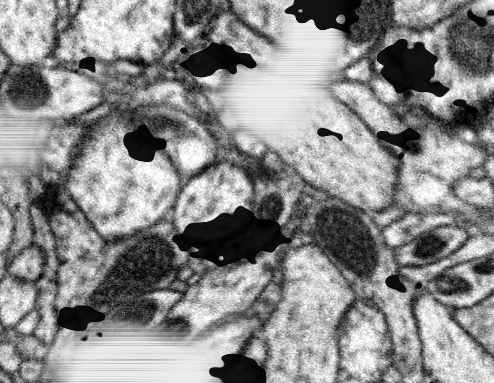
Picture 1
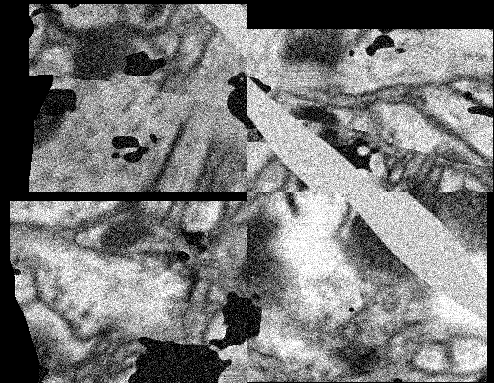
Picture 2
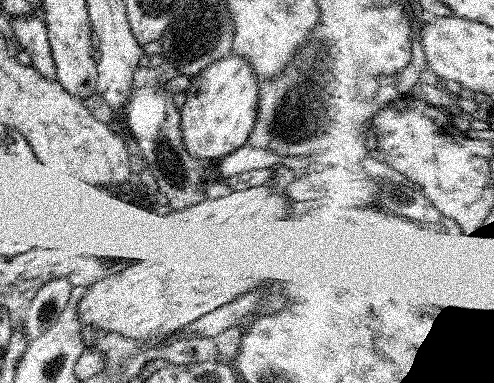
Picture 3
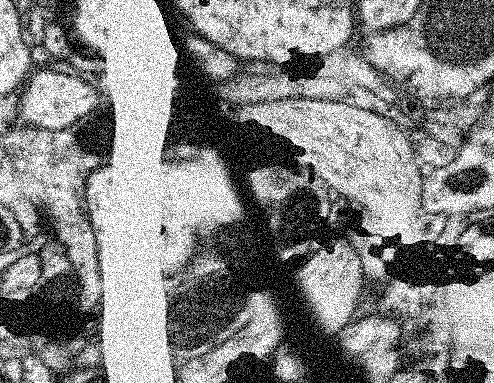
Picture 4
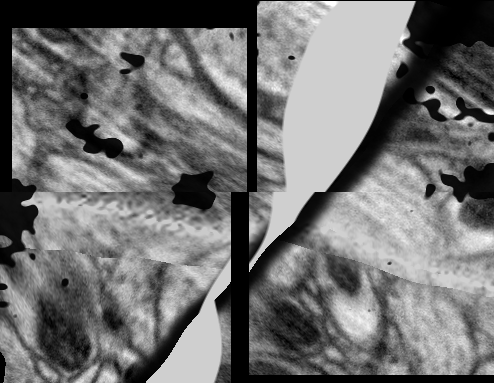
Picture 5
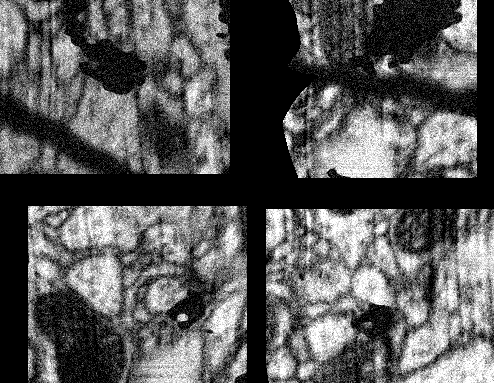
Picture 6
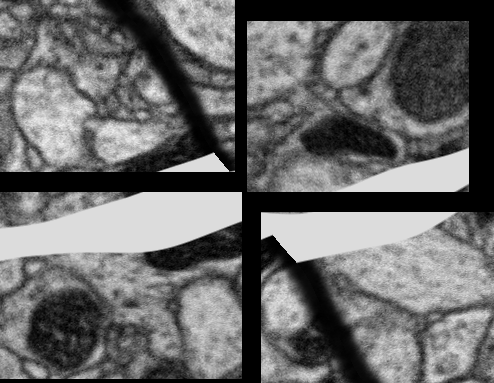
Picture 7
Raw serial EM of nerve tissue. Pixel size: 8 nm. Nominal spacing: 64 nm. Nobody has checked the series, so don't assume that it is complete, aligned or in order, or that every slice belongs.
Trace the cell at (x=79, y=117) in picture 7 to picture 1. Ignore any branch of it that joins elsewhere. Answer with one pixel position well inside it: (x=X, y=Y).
(x=25, y=14)

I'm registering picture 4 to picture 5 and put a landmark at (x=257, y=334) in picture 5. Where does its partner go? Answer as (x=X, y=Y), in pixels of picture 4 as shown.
(x=216, y=256)

